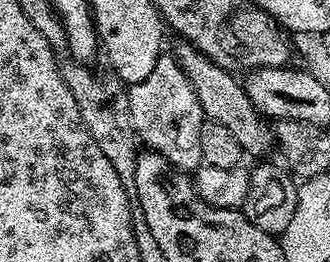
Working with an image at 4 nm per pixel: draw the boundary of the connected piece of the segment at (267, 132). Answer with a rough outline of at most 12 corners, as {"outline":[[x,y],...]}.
{"outline":[[181,42],[175,55],[206,120],[246,157],[268,157],[275,136],[234,73]]}

